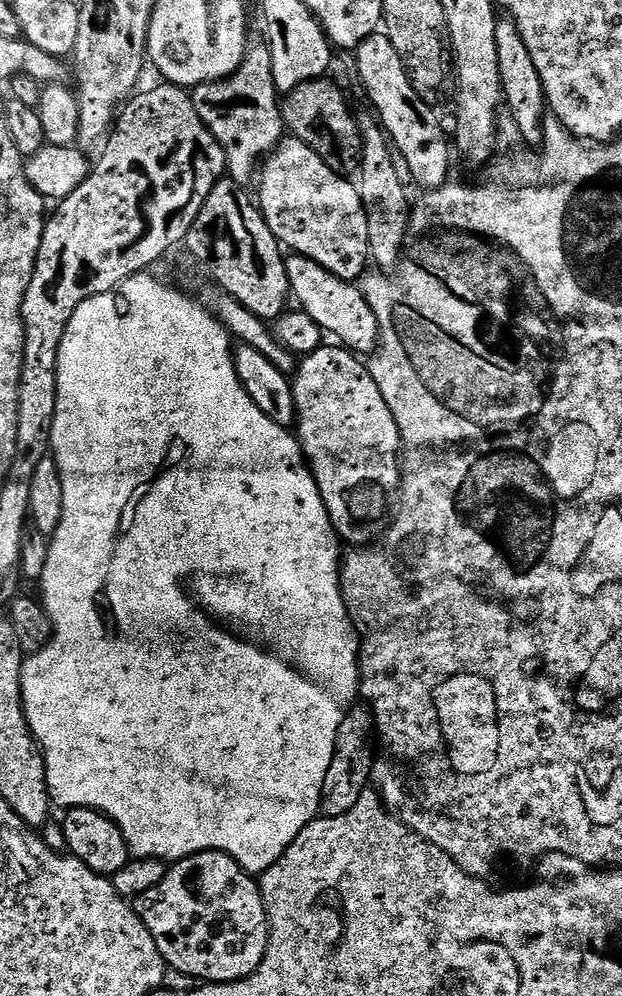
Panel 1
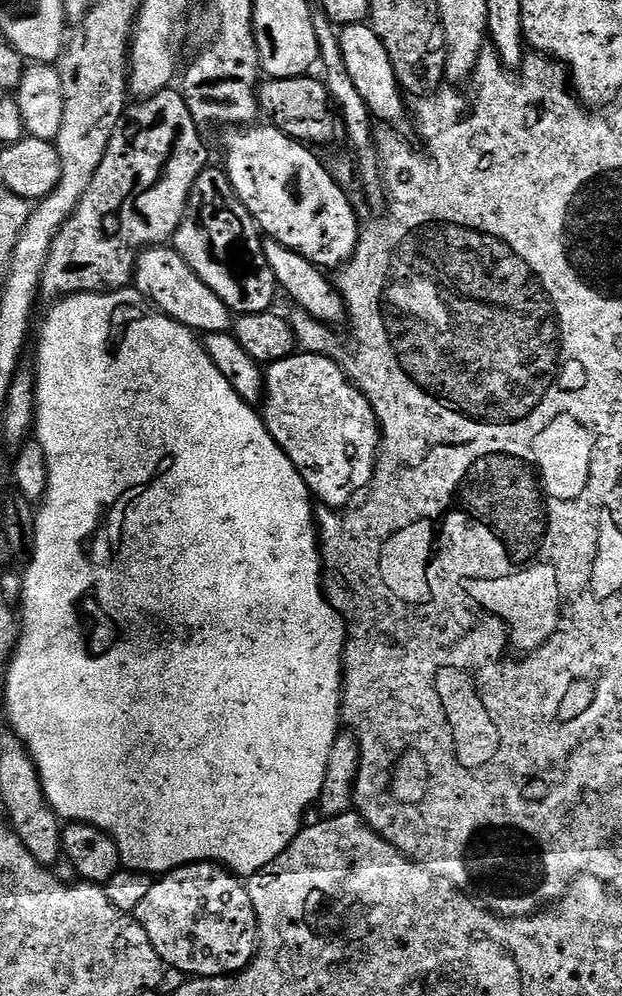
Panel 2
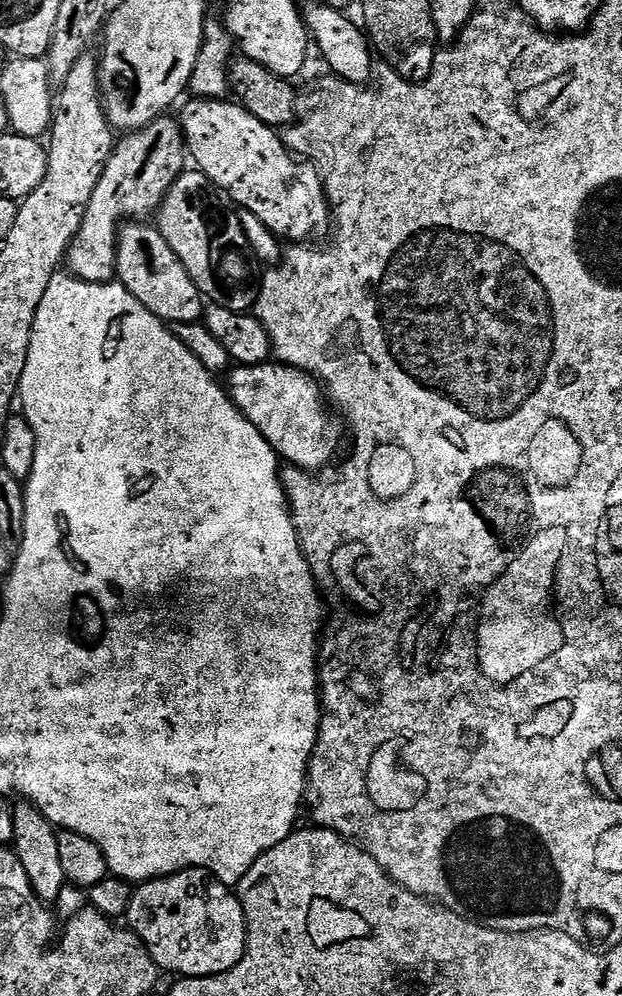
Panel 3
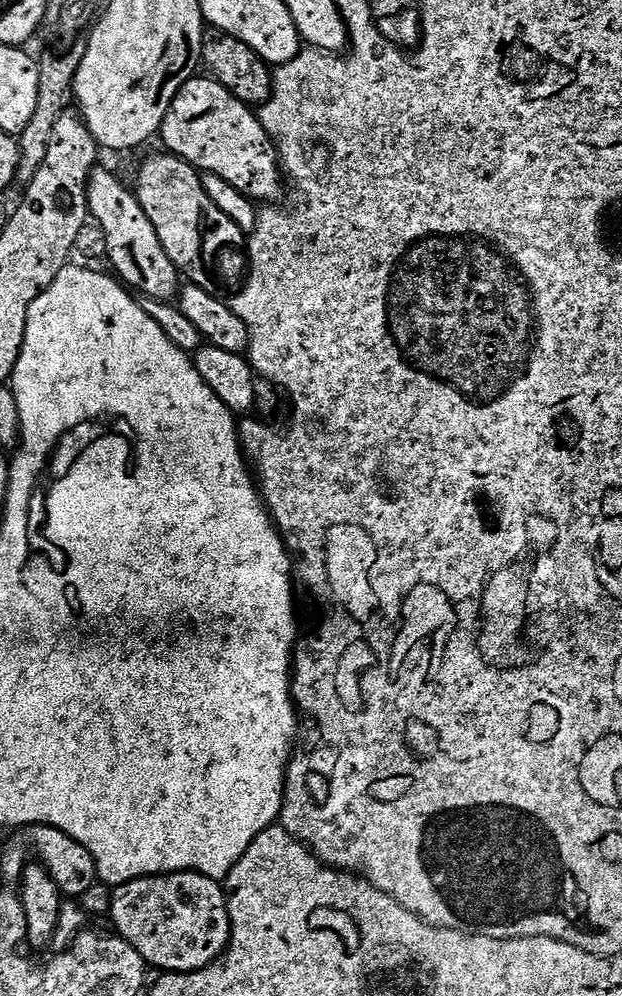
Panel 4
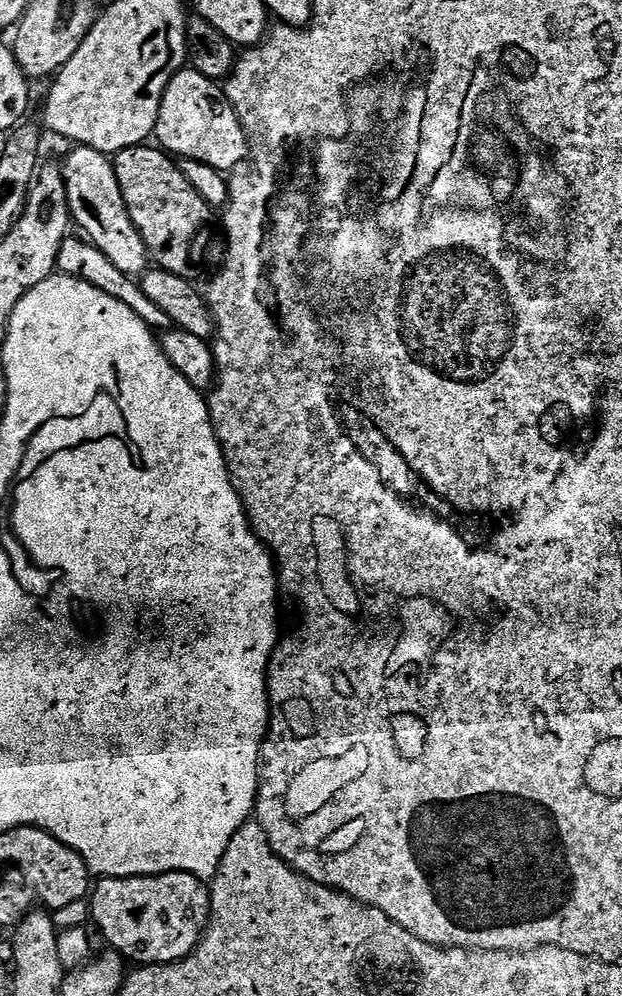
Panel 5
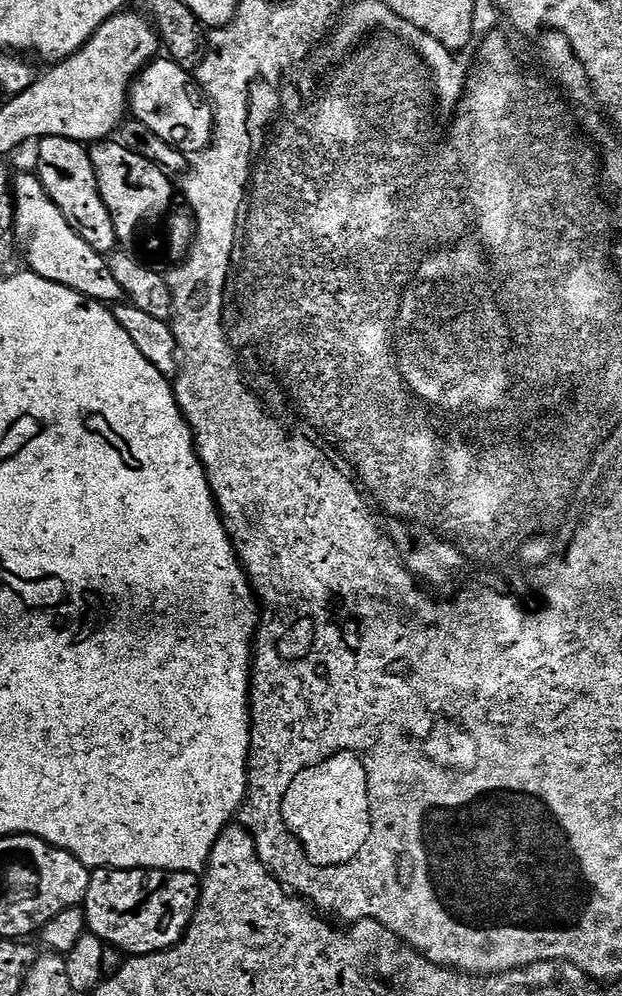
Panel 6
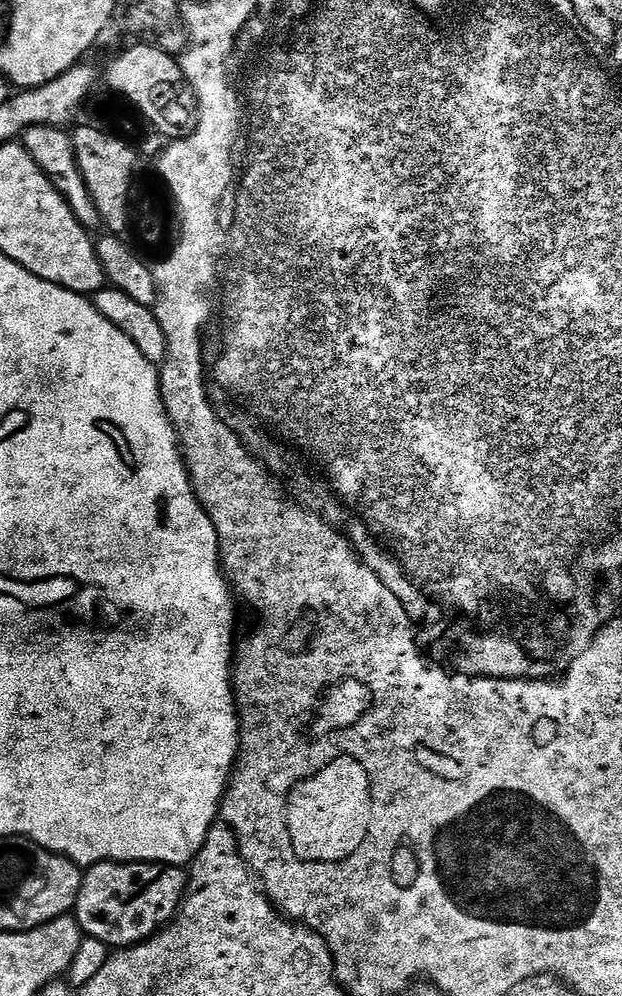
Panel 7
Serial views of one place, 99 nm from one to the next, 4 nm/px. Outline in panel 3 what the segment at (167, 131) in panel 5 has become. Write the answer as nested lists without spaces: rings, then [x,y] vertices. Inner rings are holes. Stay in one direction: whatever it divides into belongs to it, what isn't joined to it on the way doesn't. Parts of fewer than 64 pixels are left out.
[[[192,98],[189,101],[184,113],[179,113],[178,116],[180,127],[184,129],[187,155],[191,163],[192,160],[196,163],[193,165],[199,171],[205,172],[211,178],[221,193],[230,197],[233,205],[250,210],[250,214],[257,216],[275,236],[285,241],[292,240],[288,242],[308,242],[311,241],[308,240],[311,236],[316,236],[327,228],[329,231],[330,205],[324,192],[324,178],[317,165],[289,152],[281,133],[254,118],[254,114],[247,112],[239,102],[228,98]]]

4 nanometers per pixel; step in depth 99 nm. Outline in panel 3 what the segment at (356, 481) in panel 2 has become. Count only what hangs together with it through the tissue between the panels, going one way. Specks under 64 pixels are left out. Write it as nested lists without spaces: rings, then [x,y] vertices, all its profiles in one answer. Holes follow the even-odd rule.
[[[269,362],[233,367],[226,379],[238,410],[270,442],[281,461],[316,474],[335,458],[340,448],[341,421],[328,413],[330,404],[317,377],[289,364]]]

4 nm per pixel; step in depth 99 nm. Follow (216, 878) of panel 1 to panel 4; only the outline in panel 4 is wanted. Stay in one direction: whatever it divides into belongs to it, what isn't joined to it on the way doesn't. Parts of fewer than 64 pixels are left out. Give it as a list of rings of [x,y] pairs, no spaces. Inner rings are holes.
[[[165,872],[162,876],[143,876],[137,880],[131,880],[125,884],[118,884],[112,888],[112,907],[110,909],[110,917],[112,916],[112,924],[115,935],[120,936],[126,942],[130,942],[130,946],[134,946],[134,950],[138,950],[138,954],[143,958],[145,965],[160,968],[161,973],[166,972],[197,972],[206,966],[213,964],[216,959],[228,948],[228,939],[232,937],[232,927],[230,926],[230,914],[228,913],[228,898],[225,889],[221,887],[217,881],[206,878],[197,872]]]

